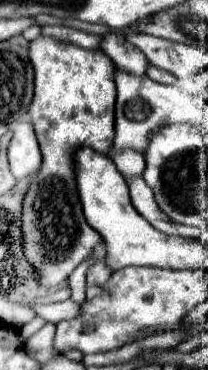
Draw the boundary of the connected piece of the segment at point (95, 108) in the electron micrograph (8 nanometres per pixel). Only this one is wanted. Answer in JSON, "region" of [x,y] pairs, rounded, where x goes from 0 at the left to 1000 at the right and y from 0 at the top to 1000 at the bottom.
{"region":[[[250,97],[154,108],[135,151],[173,195],[144,319],[212,438],[115,535],[115,686],[183,724],[192,768],[269,773],[317,757],[442,681],[442,665],[481,654],[481,632],[423,611],[394,578],[346,465],[346,411],[385,395],[423,395],[519,416],[548,378],[558,173],[490,135],[413,135]]]}

